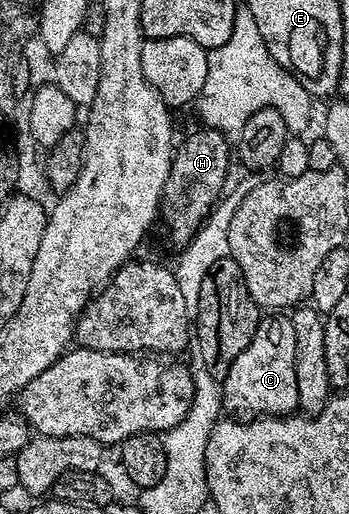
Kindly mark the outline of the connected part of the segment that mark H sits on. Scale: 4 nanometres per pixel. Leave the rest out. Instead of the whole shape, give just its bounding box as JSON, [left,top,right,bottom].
[161,127,233,247]

